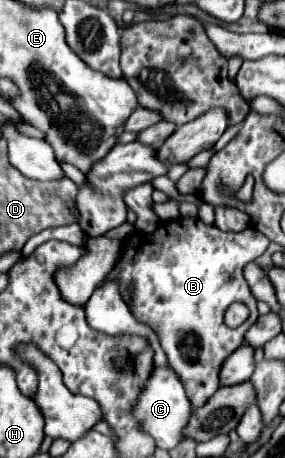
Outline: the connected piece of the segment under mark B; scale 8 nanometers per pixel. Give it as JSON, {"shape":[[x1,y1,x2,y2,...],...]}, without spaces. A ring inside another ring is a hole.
{"shape":[[179,217,173,221,159,223,153,233,139,233,133,231,123,243,121,243,121,257,113,271,97,285,101,287,107,281,119,281,119,293,121,299,127,303,133,317,151,327,155,335,159,337,159,343,167,355,169,365,179,375,181,383,185,385,187,397,191,405,203,405,215,389,219,389,219,365,223,363,223,357,227,353,233,353,237,347,243,345,243,333,257,321,257,299,251,295,247,281,243,277,243,267,251,261,255,261,263,251,267,249,269,239,255,231,253,227,247,227,245,231,231,233,221,231,215,225,205,225,201,219,193,217],[235,301,245,303,251,309,249,319,237,327,229,329,223,321,223,315,227,307]]}

